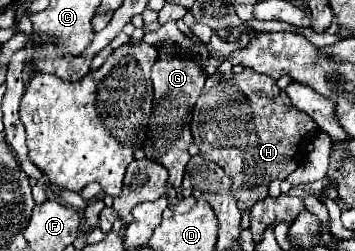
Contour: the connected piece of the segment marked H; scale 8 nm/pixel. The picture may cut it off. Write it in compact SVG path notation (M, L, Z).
M243 70L241 74L229 74L227 78L223 74L207 76L205 88L193 108L191 134L193 134L193 144L199 148L199 156L209 162L215 162L231 178L231 192L237 200L237 208L243 214L257 200L263 200L267 196L269 184L273 180L285 180L291 172L295 172L299 164L303 164L307 156L307 146L319 134L319 126L313 118L309 118L305 112L297 110L291 104L289 96L285 94L285 90L277 86L275 78Z

